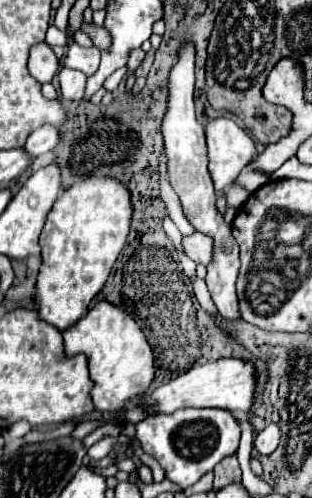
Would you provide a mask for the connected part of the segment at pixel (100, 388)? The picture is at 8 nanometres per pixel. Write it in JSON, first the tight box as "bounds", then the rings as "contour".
{"bounds":[63,300,155,418],"contour":[[[107,300],[97,302],[87,316],[63,332],[67,356],[83,352],[89,360],[91,380],[95,382],[91,396],[99,412],[111,412],[115,418],[123,416],[125,404],[131,398],[141,398],[155,378],[153,350],[133,316]]]}

